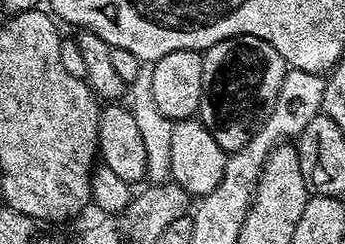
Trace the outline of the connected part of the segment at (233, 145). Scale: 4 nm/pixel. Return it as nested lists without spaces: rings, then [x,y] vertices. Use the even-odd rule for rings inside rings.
[[[234,36],[203,52],[205,78],[201,78],[201,102],[197,119],[213,134],[217,146],[228,154],[241,150],[267,121],[277,102],[288,65],[269,42],[256,36]]]

